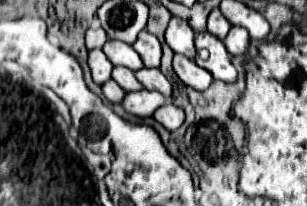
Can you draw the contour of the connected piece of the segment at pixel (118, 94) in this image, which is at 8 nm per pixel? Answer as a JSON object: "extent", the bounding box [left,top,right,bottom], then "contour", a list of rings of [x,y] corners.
{"extent":[103,79,127,103],"contour":[[[111,79],[111,81],[103,83],[103,95],[105,95],[111,103],[121,103],[121,99],[123,99],[127,93]]]}

